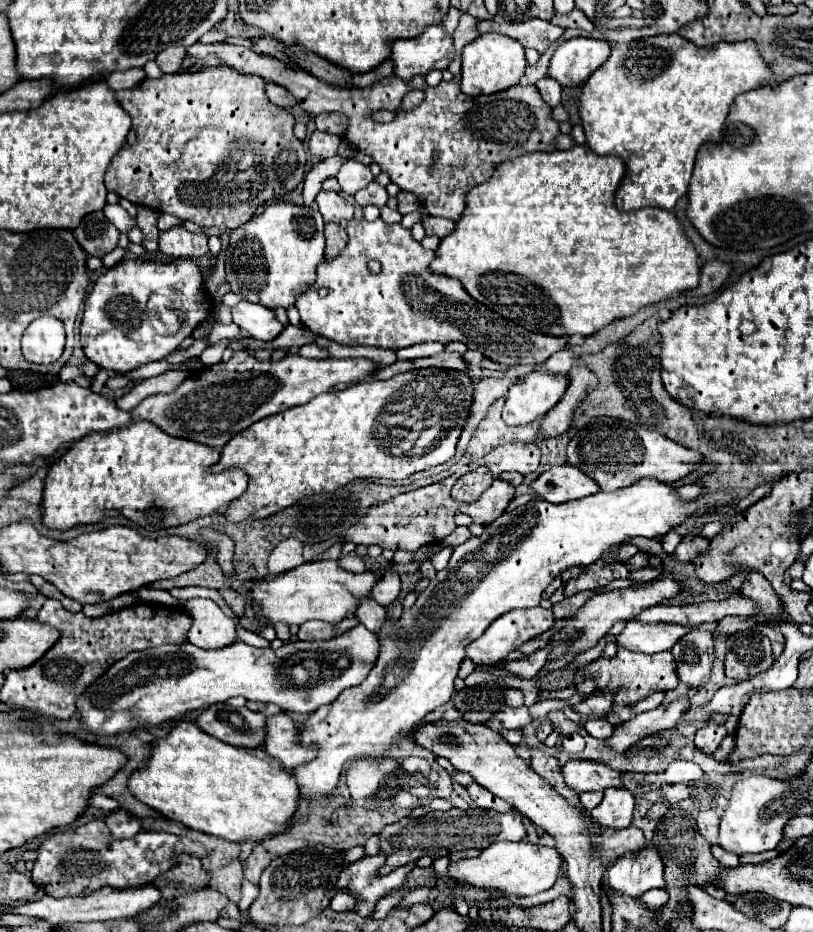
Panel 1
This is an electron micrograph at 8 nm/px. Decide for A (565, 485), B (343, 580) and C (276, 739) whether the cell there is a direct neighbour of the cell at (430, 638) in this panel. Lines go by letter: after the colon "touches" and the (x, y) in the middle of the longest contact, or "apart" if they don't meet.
A: touches (569, 501)
B: apart
C: touches (305, 744)

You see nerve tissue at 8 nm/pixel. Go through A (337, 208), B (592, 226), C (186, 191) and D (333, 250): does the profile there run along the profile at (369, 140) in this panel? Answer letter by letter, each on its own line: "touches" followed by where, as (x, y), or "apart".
A: apart
B: touches (492, 173)
C: touches (226, 68)
D: apart

